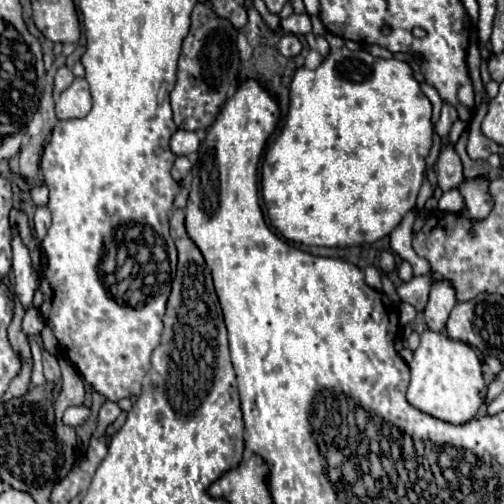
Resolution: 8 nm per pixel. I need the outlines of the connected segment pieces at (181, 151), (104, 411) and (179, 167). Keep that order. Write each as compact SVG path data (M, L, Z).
M176 131L170 139L170 149L174 155L188 155L198 149L198 137L194 131Z
M106 401L106 403L100 407L100 413L98 413L98 427L96 427L94 435L102 435L104 429L106 429L110 423L114 423L114 419L116 419L118 415L120 415L118 403Z
M178 157L176 163L174 163L174 169L172 169L174 179L176 179L176 181L182 181L182 179L188 175L190 167L192 167L192 165L190 165L190 161L188 161L186 157Z

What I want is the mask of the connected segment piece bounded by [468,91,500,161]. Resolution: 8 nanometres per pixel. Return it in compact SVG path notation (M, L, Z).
M486 91L482 93L482 103L480 103L480 109L476 111L472 123L470 123L470 139L468 139L468 155L470 159L486 159L490 157L492 153L498 153L498 143L494 143L492 139L488 139L482 131L480 131L480 125L482 125L482 119L488 111L488 95Z

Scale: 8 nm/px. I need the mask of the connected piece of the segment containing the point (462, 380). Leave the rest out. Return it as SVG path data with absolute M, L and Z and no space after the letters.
M424 331L420 347L414 351L414 359L410 361L410 387L408 387L408 403L436 419L446 423L466 423L476 417L484 397L486 383L482 375L480 359L474 349L464 341L454 341L444 333Z

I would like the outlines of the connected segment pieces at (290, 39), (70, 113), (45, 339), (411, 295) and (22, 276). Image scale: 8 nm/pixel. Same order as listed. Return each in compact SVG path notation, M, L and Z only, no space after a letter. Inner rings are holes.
M284 33L280 37L280 41L278 41L278 51L284 57L296 57L302 51L302 43L300 43L300 39L294 33Z
M74 79L74 83L56 99L58 119L78 119L88 115L90 109L92 109L92 97L86 79Z
M44 327L44 331L42 331L42 347L46 351L50 351L52 355L58 355L58 341L56 341L56 337L54 337L50 327Z
M434 271L422 275L422 277L414 277L412 281L396 287L396 293L398 293L400 301L410 303L418 311L422 311L428 303L428 293L430 293L430 287L432 287L432 279L434 279Z
M10 225L10 229L12 229L12 253L14 253L14 265L12 267L14 267L14 277L16 277L16 295L22 301L24 309L30 309L38 273L32 267L30 253L28 253L20 233L18 233L18 227Z

